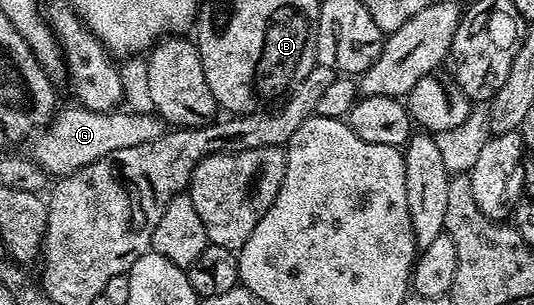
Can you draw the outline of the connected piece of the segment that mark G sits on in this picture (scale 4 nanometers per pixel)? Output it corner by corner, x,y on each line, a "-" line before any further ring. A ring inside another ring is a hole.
72,106
62,107
54,113
48,129
42,131
35,139
34,160
52,177
69,176
75,170
113,153
123,146
141,145
143,142
156,140
165,130
160,117
147,112
108,112
91,111
88,108

